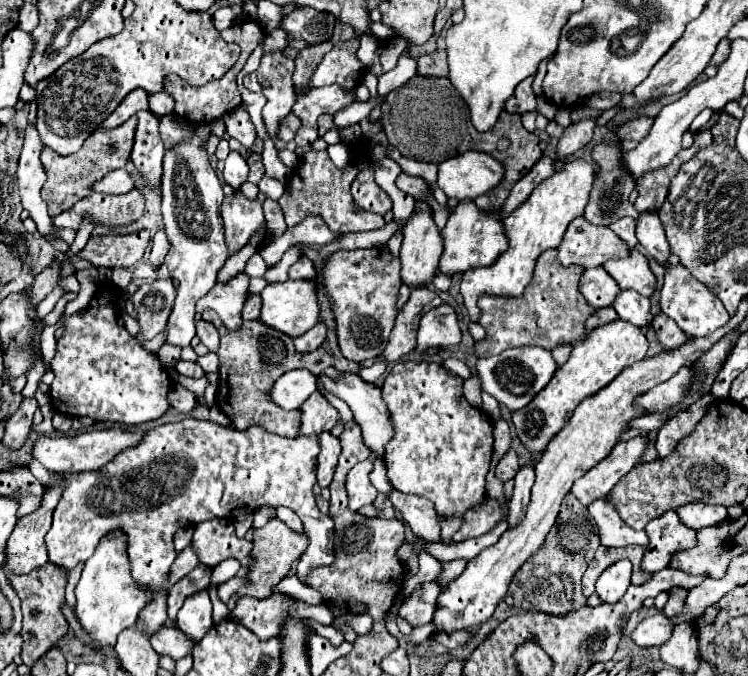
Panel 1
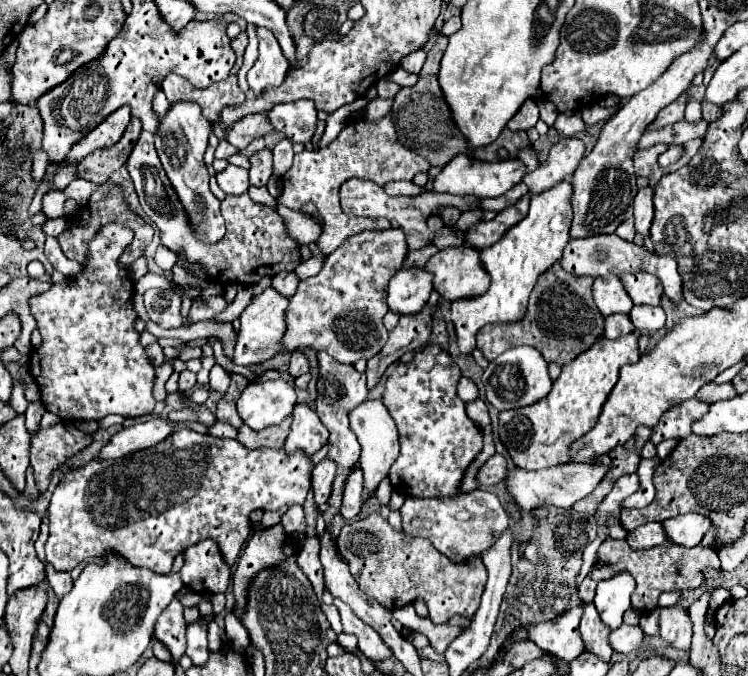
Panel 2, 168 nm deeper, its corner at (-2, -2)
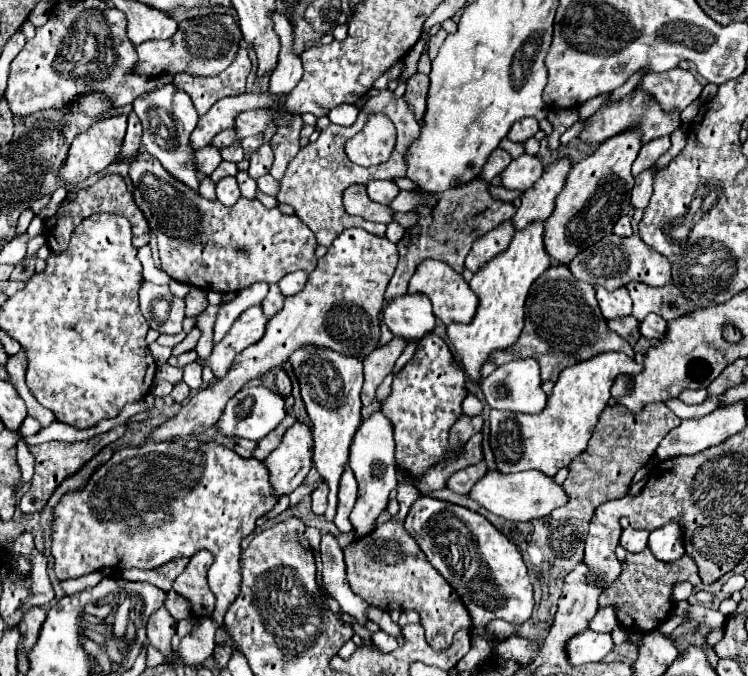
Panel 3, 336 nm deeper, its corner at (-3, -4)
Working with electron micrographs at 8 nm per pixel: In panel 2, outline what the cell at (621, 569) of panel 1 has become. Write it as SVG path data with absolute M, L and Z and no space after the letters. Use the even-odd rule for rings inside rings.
M619 572L597 584L597 594L595 594L593 604L595 604L601 620L609 628L615 630L621 626L621 618L631 604L629 596L633 590L635 590L635 580L627 572L623 572L623 574Z

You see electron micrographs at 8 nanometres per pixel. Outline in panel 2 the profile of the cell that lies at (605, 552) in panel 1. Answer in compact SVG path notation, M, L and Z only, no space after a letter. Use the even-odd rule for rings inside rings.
M605 540L597 552L599 562L591 568L591 572L583 578L579 586L579 596L583 602L591 602L595 596L595 586L603 578L611 578L613 574L627 570L635 578L636 588L631 595L631 605L641 608L645 614L657 608L657 598L669 590L693 590L703 584L705 568L719 568L719 556L715 550L703 550L695 546L691 550L679 546L655 546L651 550L633 550L627 540Z

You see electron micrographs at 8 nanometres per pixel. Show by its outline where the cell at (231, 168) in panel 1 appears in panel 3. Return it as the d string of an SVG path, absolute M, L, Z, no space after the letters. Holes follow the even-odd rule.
M228 176L228 178L224 178L224 180L220 180L216 184L216 198L224 206L236 204L236 200L240 198L240 190L238 190L238 184L236 184L236 178L234 176Z

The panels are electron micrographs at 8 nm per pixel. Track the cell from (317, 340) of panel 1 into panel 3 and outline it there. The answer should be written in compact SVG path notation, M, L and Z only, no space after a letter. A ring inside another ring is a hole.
M278 370L278 374L276 374L276 392L286 398L286 396L290 396L290 390L292 390L290 378L286 376L284 370Z

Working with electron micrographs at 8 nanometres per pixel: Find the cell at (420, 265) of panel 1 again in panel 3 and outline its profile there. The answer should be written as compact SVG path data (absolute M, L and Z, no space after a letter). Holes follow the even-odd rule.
M406 294L400 296L400 300L392 300L392 304L388 304L384 310L384 324L392 336L402 338L410 344L432 332L436 328L436 318L426 296Z

